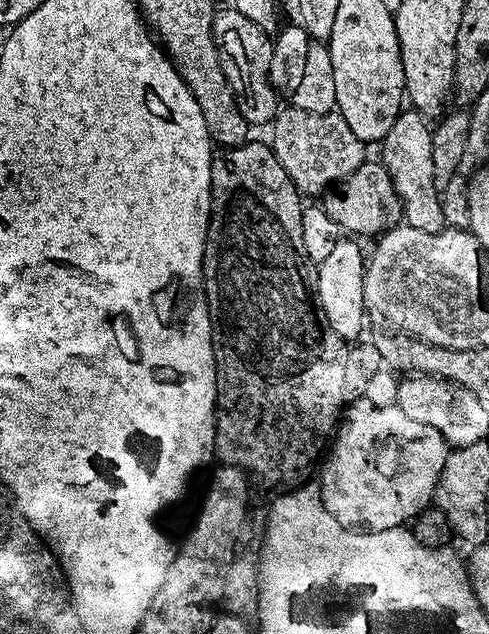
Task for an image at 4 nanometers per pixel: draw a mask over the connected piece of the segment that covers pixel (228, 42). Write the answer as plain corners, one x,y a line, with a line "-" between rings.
231,6
217,11
212,18
212,37
214,46
220,55
220,65
228,79
228,85
236,93
236,105
242,110
249,126
256,124
271,125
278,111
277,93
268,82
270,58
272,57
272,40
269,33
263,32
246,14
238,14

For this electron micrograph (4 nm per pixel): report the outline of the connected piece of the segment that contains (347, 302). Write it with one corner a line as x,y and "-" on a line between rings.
342,238
334,246
334,250
315,269
316,302
324,323
341,336
346,342
352,342
364,328
364,270
366,267
366,252
363,252
357,241
352,238

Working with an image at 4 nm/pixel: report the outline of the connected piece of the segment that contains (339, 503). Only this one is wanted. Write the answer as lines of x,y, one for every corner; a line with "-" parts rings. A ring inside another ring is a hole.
356,400
343,409
342,419
327,453
328,465
320,476
318,495
326,510
330,510
330,514
334,514
334,518
338,518
338,522
347,528
381,532
401,527
405,523
403,520
411,521
414,514
423,512
433,503
449,451
449,444
442,434
438,434
438,430
434,430
434,426
414,422
414,418
402,414
400,408
373,408
369,400

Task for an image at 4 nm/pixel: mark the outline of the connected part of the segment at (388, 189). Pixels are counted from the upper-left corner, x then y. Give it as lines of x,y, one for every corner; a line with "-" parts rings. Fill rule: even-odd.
380,162
363,163
348,176
346,183
340,189
342,189
341,192
329,191
323,197
325,200
322,201
322,207
324,213
334,218
334,222
340,225
345,233
355,234
357,237
372,235
375,237
393,227
401,219
399,194
395,192
390,174
-
352,232
357,232
357,234

